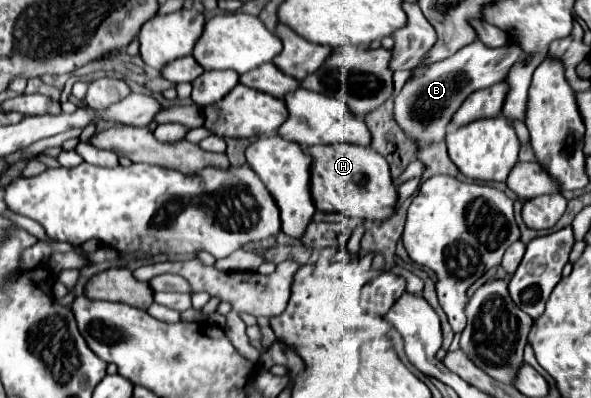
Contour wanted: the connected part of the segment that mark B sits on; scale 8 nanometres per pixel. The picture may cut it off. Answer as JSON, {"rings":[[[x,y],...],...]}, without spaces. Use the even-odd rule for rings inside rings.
{"rings":[[[477,40],[463,46],[459,52],[455,52],[445,60],[417,68],[405,82],[403,90],[395,96],[395,108],[393,108],[395,122],[419,146],[441,142],[445,138],[447,124],[451,122],[459,106],[465,102],[465,98],[475,90],[489,88],[501,82],[505,78],[507,68],[511,68],[519,56],[521,50],[517,50],[515,46],[489,48]]]}

